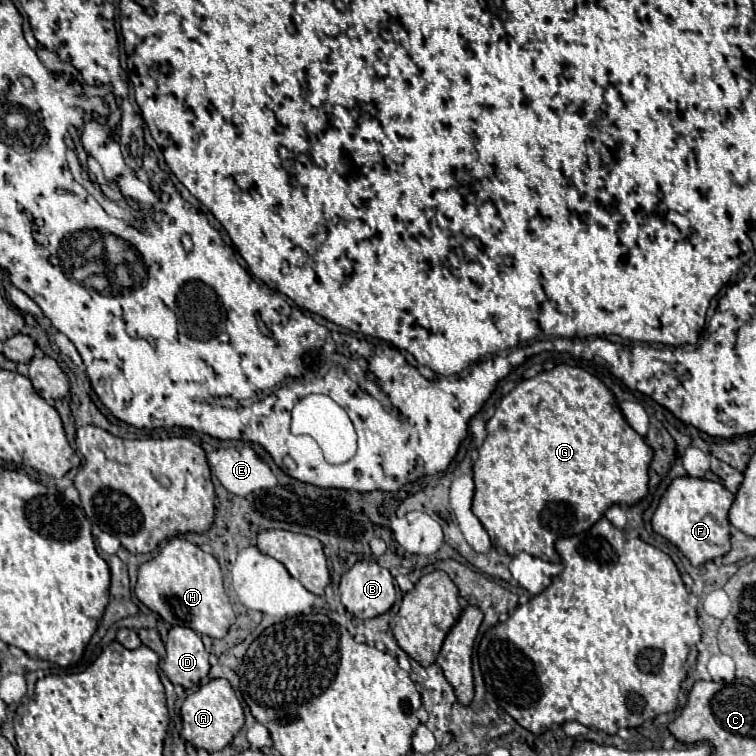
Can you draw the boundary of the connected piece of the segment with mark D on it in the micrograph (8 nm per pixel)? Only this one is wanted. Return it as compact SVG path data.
M175 626L169 630L163 672L173 684L181 684L185 690L195 688L203 678L207 678L209 652L191 628Z

